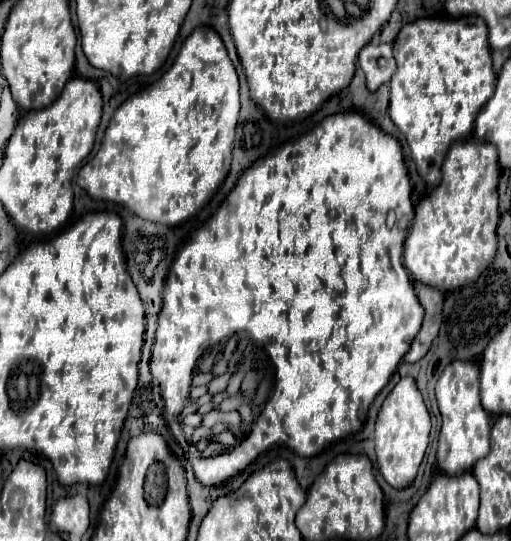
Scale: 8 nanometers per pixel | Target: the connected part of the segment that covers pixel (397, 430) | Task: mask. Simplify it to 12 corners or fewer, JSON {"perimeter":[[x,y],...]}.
{"perimeter":[[414,378],[386,396],[374,428],[390,486],[412,484],[430,414]]}

